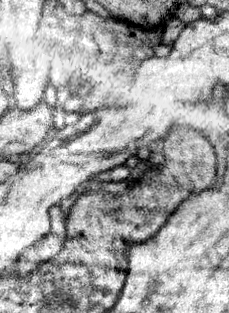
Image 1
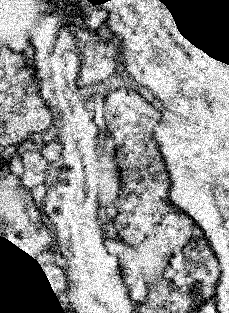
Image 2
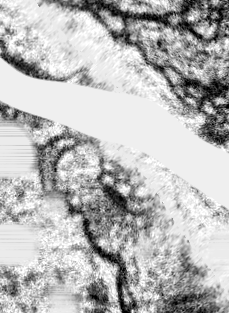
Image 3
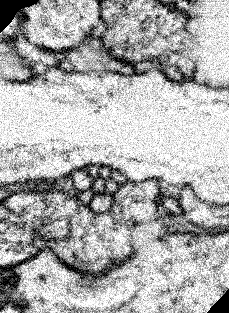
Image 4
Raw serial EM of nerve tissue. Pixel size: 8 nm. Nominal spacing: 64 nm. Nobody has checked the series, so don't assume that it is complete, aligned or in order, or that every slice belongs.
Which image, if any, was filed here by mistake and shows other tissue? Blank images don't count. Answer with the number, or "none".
none

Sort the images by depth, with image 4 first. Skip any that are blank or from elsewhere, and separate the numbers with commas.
4, 3, 1, 2

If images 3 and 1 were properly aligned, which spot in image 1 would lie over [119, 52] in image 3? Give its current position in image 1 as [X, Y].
[156, 67]

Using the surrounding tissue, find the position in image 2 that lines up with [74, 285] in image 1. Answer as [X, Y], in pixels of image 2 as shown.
[177, 267]

